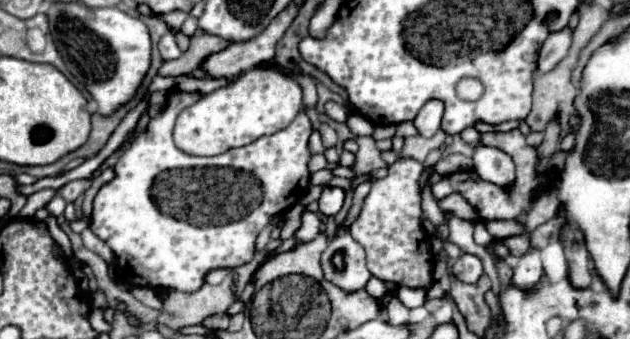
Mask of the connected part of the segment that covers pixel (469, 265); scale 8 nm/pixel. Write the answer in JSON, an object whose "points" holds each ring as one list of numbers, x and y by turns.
{"points":[[461,254,453,264,451,272,455,278,459,278,465,284,475,284,483,276,483,266,477,256,471,254]]}

